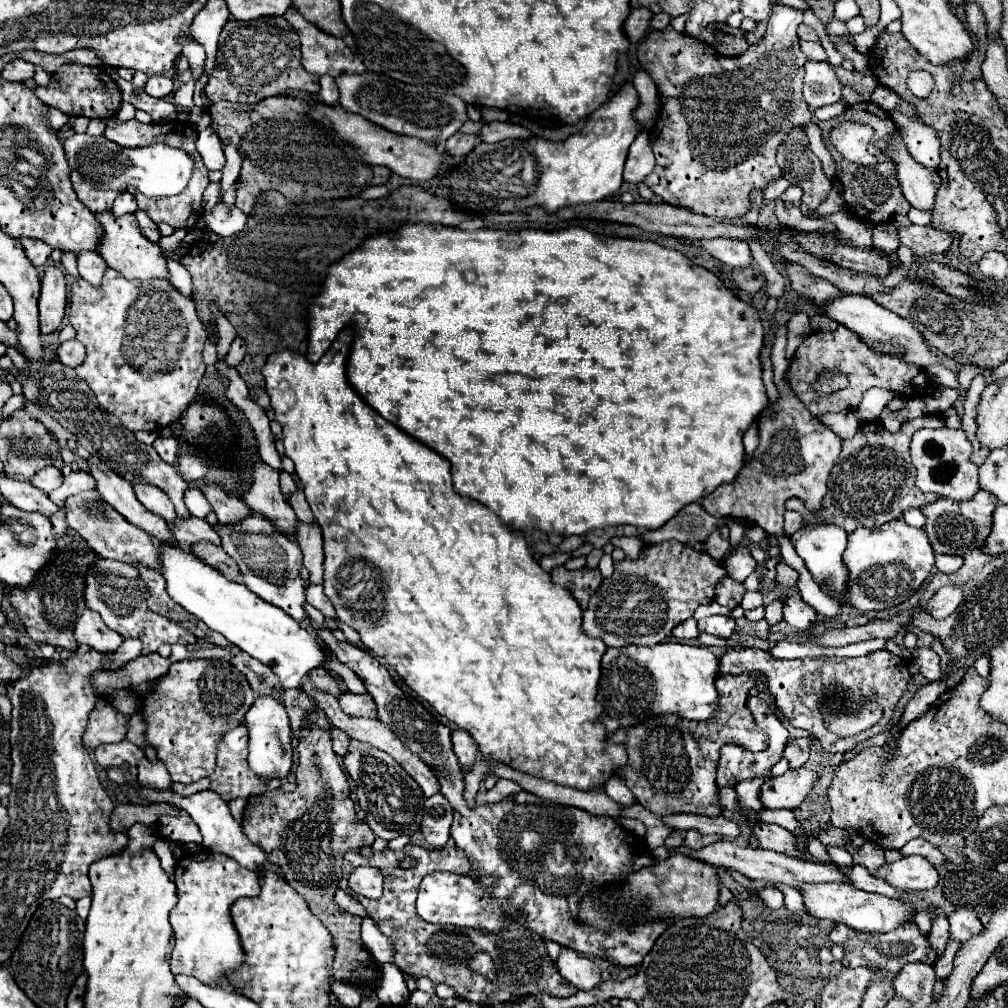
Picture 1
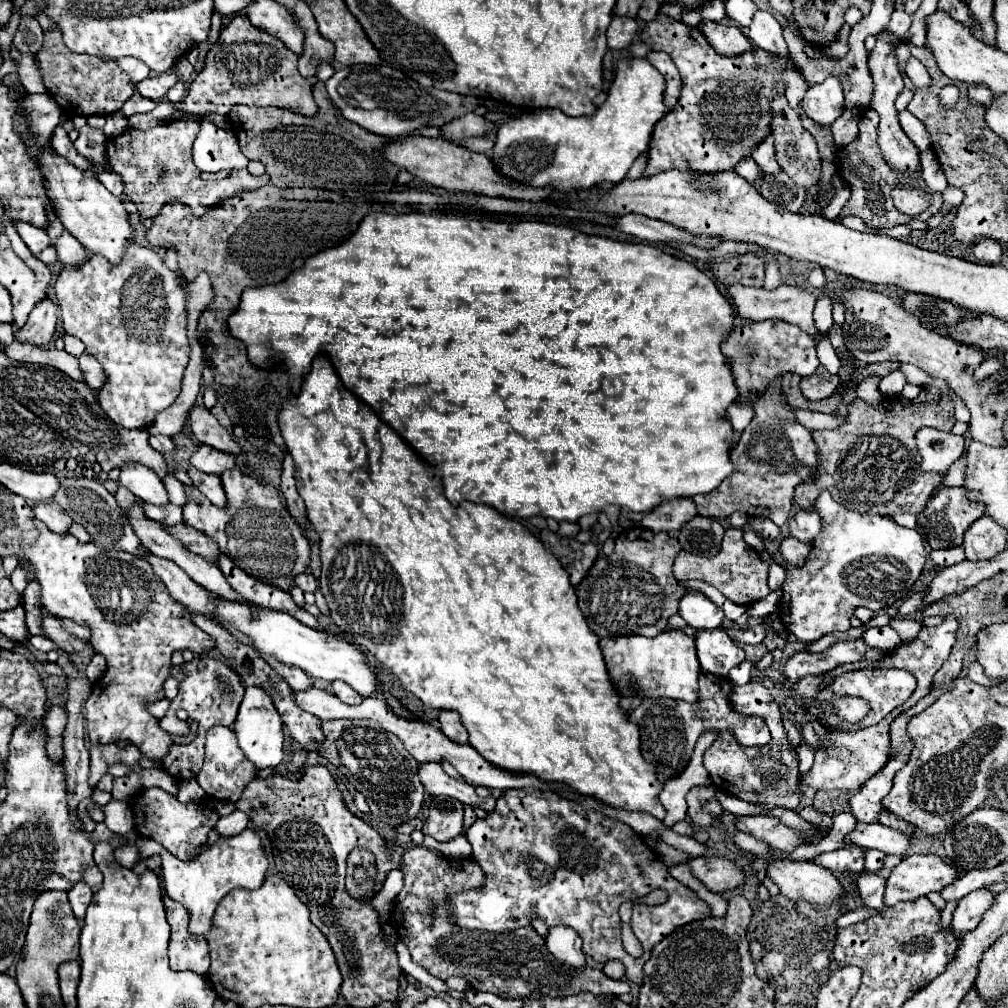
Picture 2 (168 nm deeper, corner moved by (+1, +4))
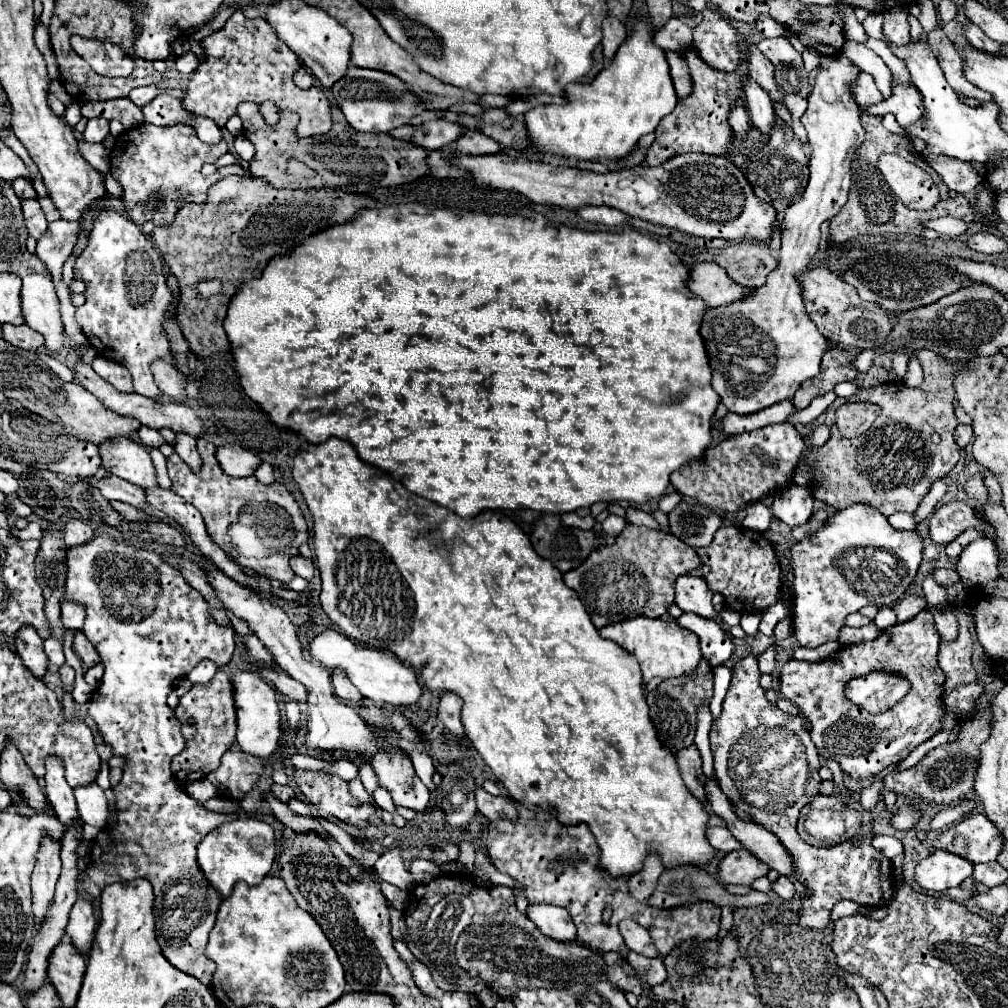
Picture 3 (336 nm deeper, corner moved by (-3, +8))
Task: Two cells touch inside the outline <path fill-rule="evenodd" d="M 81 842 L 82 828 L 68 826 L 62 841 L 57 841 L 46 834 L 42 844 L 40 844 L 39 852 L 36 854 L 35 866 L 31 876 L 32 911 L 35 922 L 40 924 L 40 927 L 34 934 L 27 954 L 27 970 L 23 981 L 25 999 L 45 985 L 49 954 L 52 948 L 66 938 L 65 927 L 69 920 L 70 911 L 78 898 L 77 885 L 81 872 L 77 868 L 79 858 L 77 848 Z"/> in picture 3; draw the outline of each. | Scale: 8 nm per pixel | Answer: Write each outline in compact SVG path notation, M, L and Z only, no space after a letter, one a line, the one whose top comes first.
M68 826L67 832L63 837L61 843L60 859L62 862L62 868L59 874L59 880L57 880L55 886L54 897L46 911L45 919L40 924L39 929L34 934L32 944L30 944L29 952L27 954L27 970L25 971L25 980L23 981L23 987L25 988L24 998L35 993L38 989L41 989L47 982L47 967L49 961L49 954L52 948L56 947L57 944L62 942L66 938L65 927L69 920L70 911L76 903L77 896L77 885L79 883L79 877L81 872L77 868L78 866L78 854L77 848L82 842L82 828L75 826Z
M48 834L40 844L31 876L32 911L37 924L43 923L46 911L54 897L55 886L62 868L61 843Z

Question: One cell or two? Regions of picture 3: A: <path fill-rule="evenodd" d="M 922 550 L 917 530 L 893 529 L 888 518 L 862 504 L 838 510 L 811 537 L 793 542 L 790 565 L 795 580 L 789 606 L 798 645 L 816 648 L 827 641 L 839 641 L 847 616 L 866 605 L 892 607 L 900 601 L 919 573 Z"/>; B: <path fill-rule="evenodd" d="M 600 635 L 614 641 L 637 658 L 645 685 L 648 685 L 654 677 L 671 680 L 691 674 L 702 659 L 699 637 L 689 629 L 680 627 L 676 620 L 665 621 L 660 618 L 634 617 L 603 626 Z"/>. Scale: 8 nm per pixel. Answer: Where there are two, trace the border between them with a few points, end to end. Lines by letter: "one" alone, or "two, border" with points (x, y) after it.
A: one
B: one

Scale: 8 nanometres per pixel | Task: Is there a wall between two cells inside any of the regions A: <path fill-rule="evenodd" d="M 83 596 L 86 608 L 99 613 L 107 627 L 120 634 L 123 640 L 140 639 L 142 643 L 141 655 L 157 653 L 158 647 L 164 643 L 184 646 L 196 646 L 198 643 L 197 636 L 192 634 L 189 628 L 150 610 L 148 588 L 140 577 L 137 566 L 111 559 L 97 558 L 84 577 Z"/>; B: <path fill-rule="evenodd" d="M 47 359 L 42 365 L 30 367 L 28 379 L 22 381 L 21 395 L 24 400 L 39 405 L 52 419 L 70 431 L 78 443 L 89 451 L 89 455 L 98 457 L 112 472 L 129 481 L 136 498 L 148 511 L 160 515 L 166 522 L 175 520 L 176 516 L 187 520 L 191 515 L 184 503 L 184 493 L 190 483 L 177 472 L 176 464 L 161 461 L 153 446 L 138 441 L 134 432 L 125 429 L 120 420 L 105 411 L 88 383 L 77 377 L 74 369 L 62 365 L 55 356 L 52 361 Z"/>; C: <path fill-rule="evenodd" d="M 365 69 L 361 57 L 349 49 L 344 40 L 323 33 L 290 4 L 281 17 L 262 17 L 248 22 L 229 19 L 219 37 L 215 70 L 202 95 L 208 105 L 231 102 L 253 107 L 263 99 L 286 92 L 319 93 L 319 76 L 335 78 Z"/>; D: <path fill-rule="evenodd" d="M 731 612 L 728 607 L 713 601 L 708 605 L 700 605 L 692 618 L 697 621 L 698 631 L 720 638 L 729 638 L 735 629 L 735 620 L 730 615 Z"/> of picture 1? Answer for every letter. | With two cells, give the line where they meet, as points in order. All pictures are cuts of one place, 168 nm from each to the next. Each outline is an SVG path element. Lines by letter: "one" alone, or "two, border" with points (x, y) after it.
A: one
B: two, border (132, 484), (135, 482), (154, 484), (172, 503), (176, 515)
C: two, border (283, 15), (285, 20), (298, 34), (301, 64), (309, 72), (319, 75)
D: two, border (730, 616), (718, 613), (703, 617), (697, 622)

